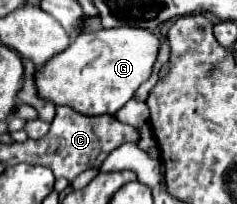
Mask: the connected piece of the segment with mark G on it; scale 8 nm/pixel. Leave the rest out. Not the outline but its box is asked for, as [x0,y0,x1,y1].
[34,29,158,115]

